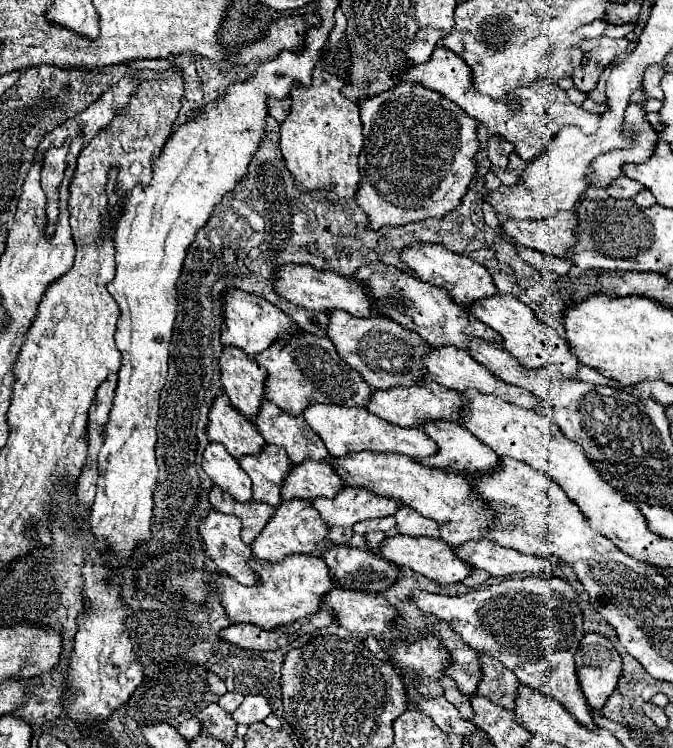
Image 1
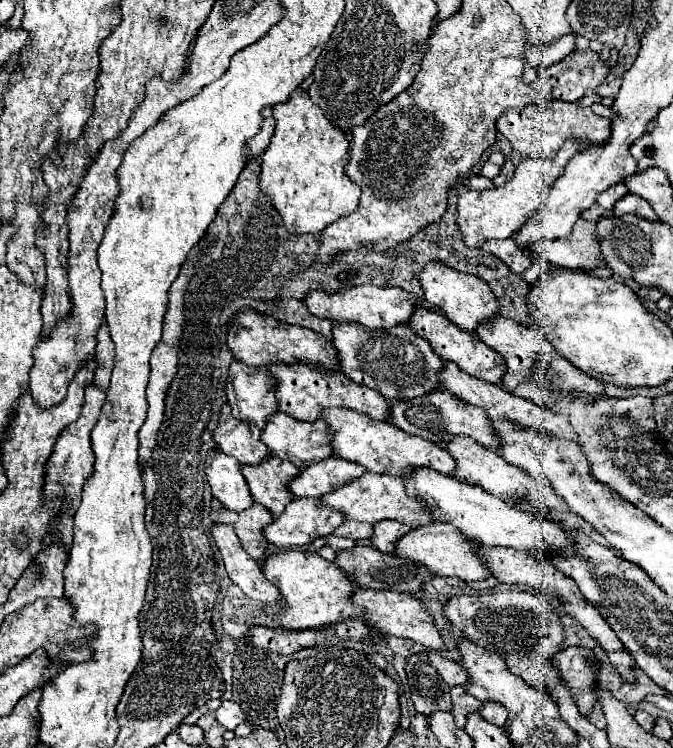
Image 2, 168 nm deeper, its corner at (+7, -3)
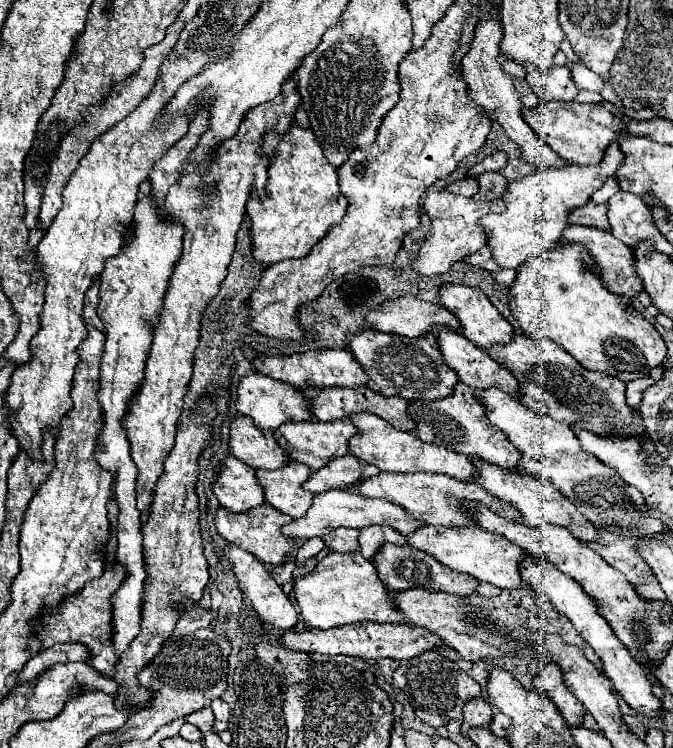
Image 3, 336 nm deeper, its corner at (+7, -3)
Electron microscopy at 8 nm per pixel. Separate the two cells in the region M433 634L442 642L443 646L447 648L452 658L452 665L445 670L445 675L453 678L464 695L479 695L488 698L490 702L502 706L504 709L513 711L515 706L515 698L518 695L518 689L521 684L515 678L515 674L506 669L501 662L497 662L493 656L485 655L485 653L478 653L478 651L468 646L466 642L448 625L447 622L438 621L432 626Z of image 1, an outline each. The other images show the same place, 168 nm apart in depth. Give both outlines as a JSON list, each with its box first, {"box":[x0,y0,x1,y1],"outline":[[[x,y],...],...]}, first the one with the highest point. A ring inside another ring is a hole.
[{"box":[432,621,483,694],"outline":[[[438,621],[432,629],[452,658],[452,665],[445,670],[445,675],[454,679],[462,694],[477,694],[479,682],[483,680],[478,651],[468,646],[447,622]]]},{"box":[479,653,521,711],"outline":[[[479,653],[479,663],[483,672],[483,680],[479,682],[479,695],[513,711],[521,685],[515,674],[501,665],[501,662],[497,662],[496,658],[485,653]]]}]

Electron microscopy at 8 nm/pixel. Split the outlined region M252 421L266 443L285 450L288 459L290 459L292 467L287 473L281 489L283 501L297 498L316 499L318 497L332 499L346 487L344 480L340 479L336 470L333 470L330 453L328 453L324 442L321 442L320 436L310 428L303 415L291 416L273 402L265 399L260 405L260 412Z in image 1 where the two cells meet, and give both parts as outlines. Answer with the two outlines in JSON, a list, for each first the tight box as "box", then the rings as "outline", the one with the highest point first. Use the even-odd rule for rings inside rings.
[{"box":[252,399,330,466],"outline":[[[265,399],[260,405],[260,412],[252,421],[267,444],[273,444],[285,450],[292,466],[301,464],[306,460],[322,461],[330,459],[330,453],[328,453],[324,442],[321,442],[320,436],[310,428],[303,415],[298,417],[291,416],[291,414],[287,414],[285,410],[280,409],[273,402]]]},{"box":[281,459,346,501],"outline":[[[330,459],[306,460],[295,464],[282,483],[281,498],[288,501],[297,498],[335,498],[346,487],[344,480],[333,470]]]}]

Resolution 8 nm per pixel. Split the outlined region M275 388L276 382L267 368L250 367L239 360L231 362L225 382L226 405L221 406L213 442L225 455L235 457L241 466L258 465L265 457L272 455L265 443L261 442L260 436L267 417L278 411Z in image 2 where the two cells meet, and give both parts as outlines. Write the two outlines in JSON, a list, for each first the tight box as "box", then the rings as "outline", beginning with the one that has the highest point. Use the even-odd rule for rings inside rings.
[{"box":[225,360,278,430],"outline":[[[233,360],[229,366],[228,379],[225,382],[226,404],[229,405],[235,419],[249,423],[249,425],[255,425],[259,430],[263,430],[267,417],[278,411],[275,388],[276,382],[267,368],[250,367],[242,361]]]},{"box":[213,404,272,466],"outline":[[[228,404],[221,406],[213,432],[213,442],[218,450],[235,457],[241,466],[258,465],[265,457],[272,455],[265,443],[261,442],[260,436],[258,427],[235,419]]]}]

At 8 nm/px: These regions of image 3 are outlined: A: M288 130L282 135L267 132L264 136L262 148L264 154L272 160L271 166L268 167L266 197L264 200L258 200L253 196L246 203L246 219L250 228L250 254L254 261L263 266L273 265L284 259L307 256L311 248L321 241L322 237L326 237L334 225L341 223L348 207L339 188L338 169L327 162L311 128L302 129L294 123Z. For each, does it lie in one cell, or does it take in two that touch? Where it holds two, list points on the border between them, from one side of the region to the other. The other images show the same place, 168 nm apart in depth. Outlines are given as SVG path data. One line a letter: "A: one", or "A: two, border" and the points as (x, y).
A: one

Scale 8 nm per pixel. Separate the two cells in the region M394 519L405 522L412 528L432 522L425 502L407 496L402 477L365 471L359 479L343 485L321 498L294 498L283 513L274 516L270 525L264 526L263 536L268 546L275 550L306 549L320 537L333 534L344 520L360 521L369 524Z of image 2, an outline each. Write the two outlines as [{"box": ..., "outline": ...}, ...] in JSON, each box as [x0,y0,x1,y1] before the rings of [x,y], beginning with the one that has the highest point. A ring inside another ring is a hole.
[{"box":[320,470,432,528],"outline":[[[367,470],[359,479],[321,497],[320,502],[330,509],[337,510],[344,520],[374,524],[384,521],[384,519],[394,519],[405,522],[412,528],[432,522],[431,514],[427,511],[425,502],[407,496],[402,477],[373,473]]]},{"box":[263,498,344,550],"outline":[[[294,498],[288,503],[283,513],[274,516],[270,525],[264,526],[263,536],[268,546],[275,550],[306,549],[320,537],[333,534],[344,522],[344,518],[337,510],[330,509],[320,502],[320,498]]]}]

